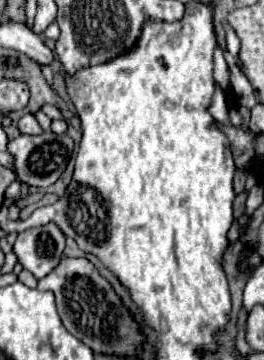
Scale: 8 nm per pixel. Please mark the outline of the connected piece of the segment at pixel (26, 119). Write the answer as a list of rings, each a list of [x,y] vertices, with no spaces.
[[[25,114],[25,116],[19,120],[19,130],[21,130],[21,134],[41,134],[41,132],[43,132],[33,114]]]

